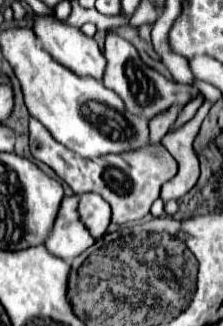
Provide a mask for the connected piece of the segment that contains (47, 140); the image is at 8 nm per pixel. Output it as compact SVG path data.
M29 117L29 149L37 161L43 161L57 173L75 195L99 193L111 205L111 223L115 225L143 219L149 213L151 203L159 197L161 185L177 173L177 161L161 143L141 147L139 151L135 149L123 151L119 155L109 153L103 157L85 159L73 153L71 149L65 149L65 145L61 145L59 141L55 141L53 135L33 117Z

